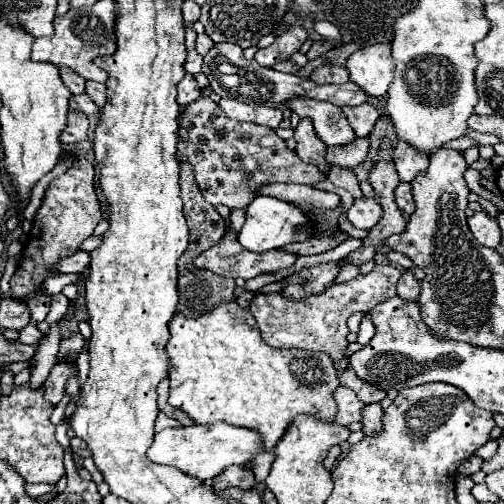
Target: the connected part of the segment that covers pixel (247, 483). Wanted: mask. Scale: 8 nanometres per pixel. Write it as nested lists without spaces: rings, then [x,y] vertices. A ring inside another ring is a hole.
[[[231,466],[227,468],[223,474],[219,474],[215,480],[215,486],[217,488],[255,488],[257,486],[257,480],[251,472],[245,472],[245,468],[239,468],[239,466]]]

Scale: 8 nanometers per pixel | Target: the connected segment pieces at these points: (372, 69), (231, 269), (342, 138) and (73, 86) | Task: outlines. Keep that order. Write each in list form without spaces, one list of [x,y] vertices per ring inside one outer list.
[[[391,42],[371,44],[351,54],[345,62],[351,82],[367,90],[369,96],[385,96],[393,82],[393,56]]]
[[[227,230],[219,246],[203,252],[195,260],[195,266],[213,270],[215,274],[225,276],[225,278],[251,280],[265,272],[277,272],[281,268],[289,268],[295,264],[295,260],[297,260],[295,254],[287,254],[283,250],[271,250],[263,254],[247,252],[239,244],[237,234]]]
[[[295,96],[287,100],[287,106],[299,118],[313,120],[317,136],[327,146],[341,146],[355,140],[355,134],[351,132],[351,126],[347,124],[347,118],[343,116],[339,106],[331,102],[313,100],[309,96]]]
[[[61,66],[59,76],[63,78],[63,84],[71,90],[71,94],[81,94],[85,90],[85,80],[81,76],[77,76],[75,72],[71,72],[71,68]]]

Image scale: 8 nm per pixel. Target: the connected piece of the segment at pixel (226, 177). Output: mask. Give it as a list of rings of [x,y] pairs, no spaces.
[[[201,96],[199,100],[187,104],[177,122],[177,160],[179,164],[189,162],[193,166],[195,182],[203,198],[213,206],[223,204],[231,210],[247,208],[267,184],[299,182],[311,186],[327,178],[315,166],[303,162],[293,150],[289,150],[285,140],[279,138],[273,128],[227,118],[219,104],[215,104],[209,96]]]

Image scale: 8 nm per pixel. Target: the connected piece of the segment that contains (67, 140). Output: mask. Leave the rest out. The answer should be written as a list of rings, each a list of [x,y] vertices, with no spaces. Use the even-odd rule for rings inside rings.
[[[69,110],[67,112],[67,126],[61,132],[61,142],[63,144],[73,144],[73,142],[81,142],[89,136],[89,118],[83,112],[77,110]]]

